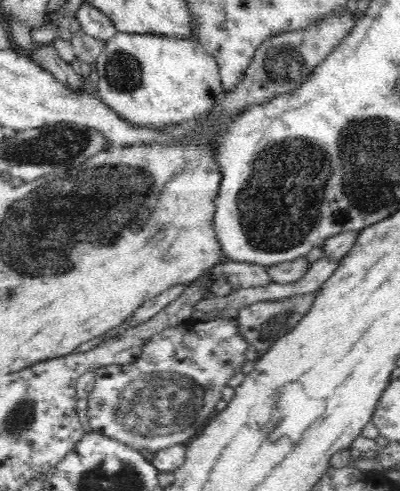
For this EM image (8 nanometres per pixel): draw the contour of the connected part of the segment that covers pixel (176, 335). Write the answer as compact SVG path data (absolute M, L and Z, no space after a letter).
M215 318L204 322L198 321L185 321L182 324L168 327L159 333L156 333L153 337L150 337L142 345L142 351L139 357L136 357L135 361L127 362L126 364L111 364L103 366L102 368L94 369L96 383L92 392L89 394L89 410L87 416L90 422L92 432L107 436L114 441L119 441L131 449L135 449L139 452L159 452L164 448L172 447L178 444L187 444L195 437L198 437L203 429L210 423L210 419L217 412L215 410L216 405L222 401L222 389L227 386L227 382L235 373L241 371L241 366L245 363L245 351L249 349L249 344L242 338L241 332L238 328L236 320L229 318Z

